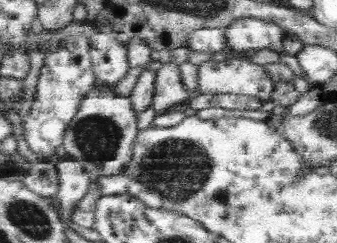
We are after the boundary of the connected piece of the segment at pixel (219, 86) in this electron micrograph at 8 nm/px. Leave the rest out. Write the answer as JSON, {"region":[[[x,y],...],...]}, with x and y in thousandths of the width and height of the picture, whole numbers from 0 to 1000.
{"region":[[[715,243],[599,255],[591,272],[593,387],[703,387],[804,420],[819,329],[780,267]]]}

